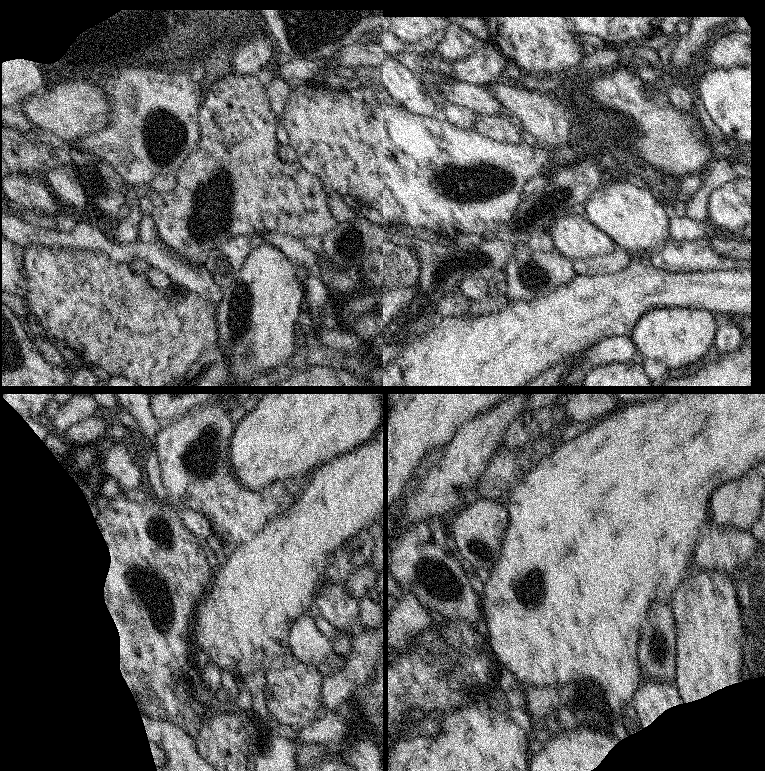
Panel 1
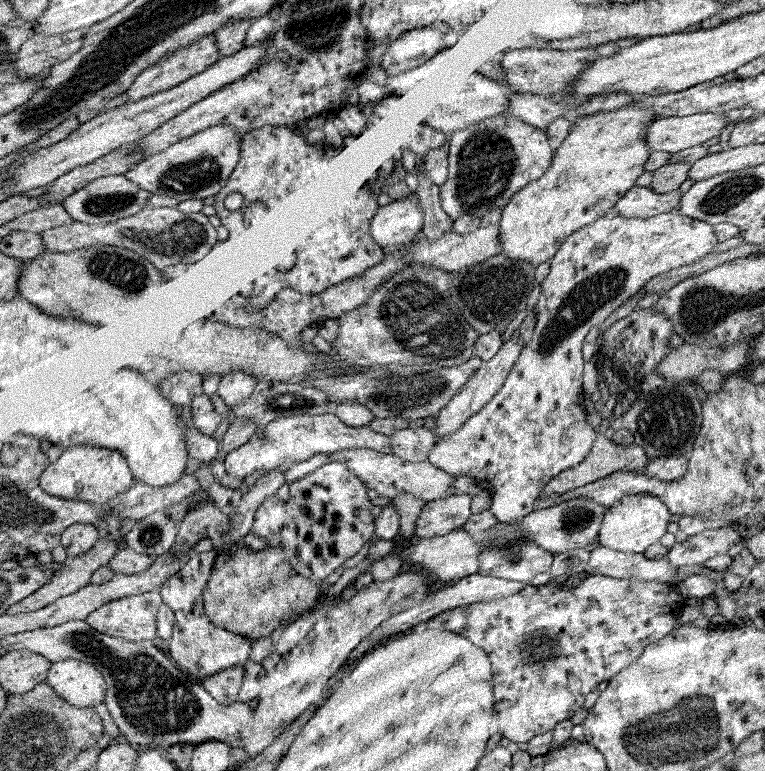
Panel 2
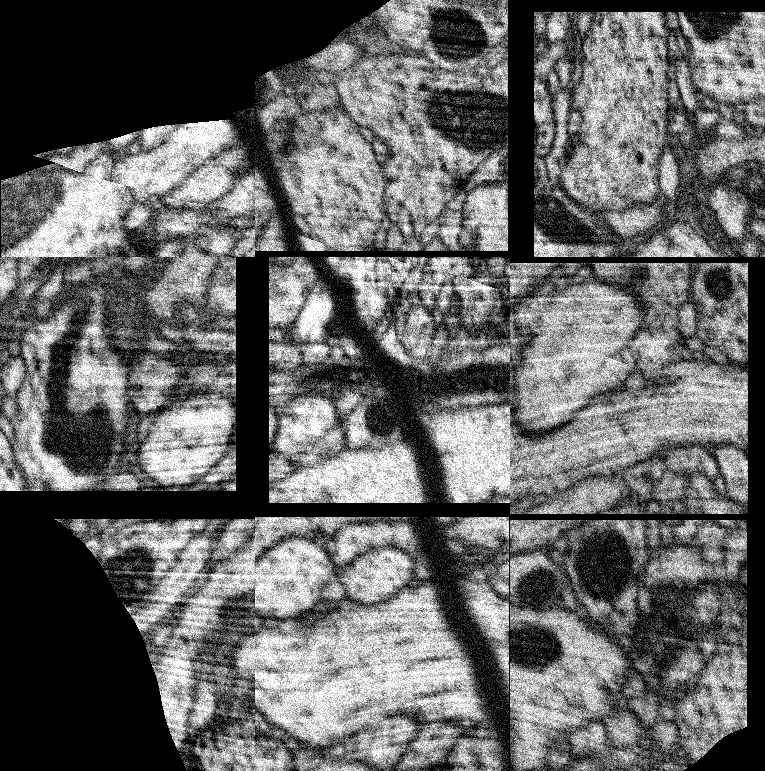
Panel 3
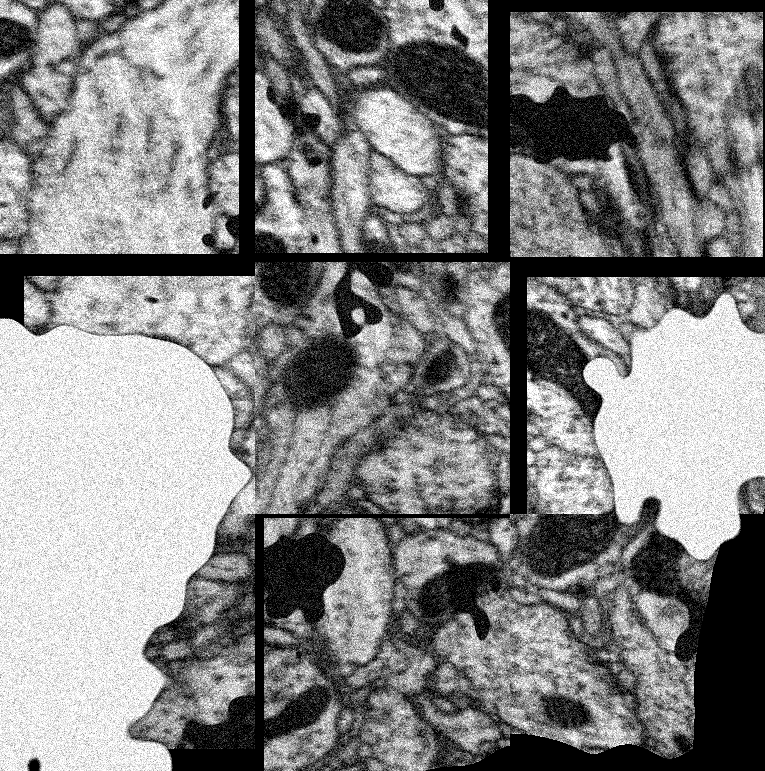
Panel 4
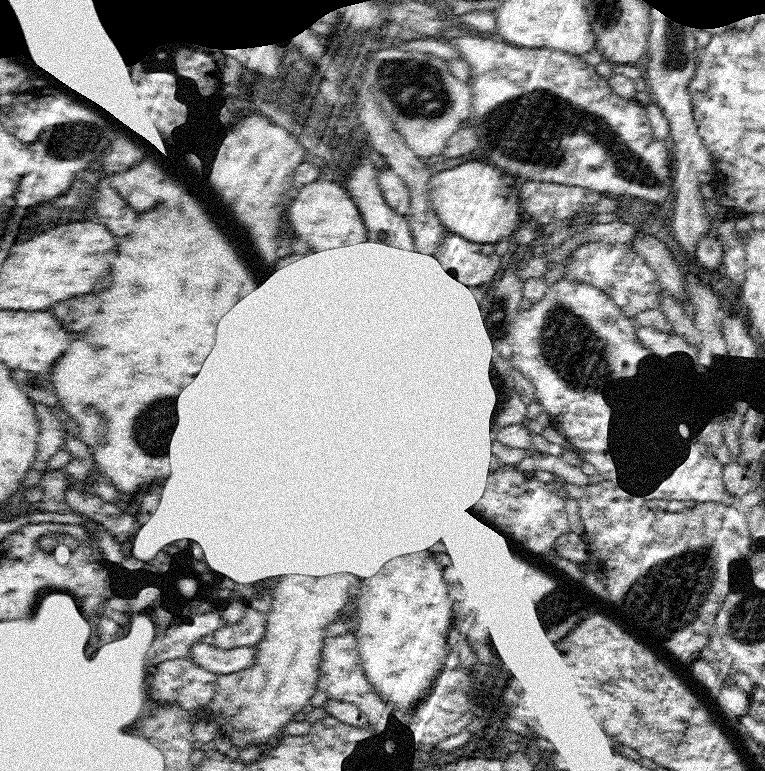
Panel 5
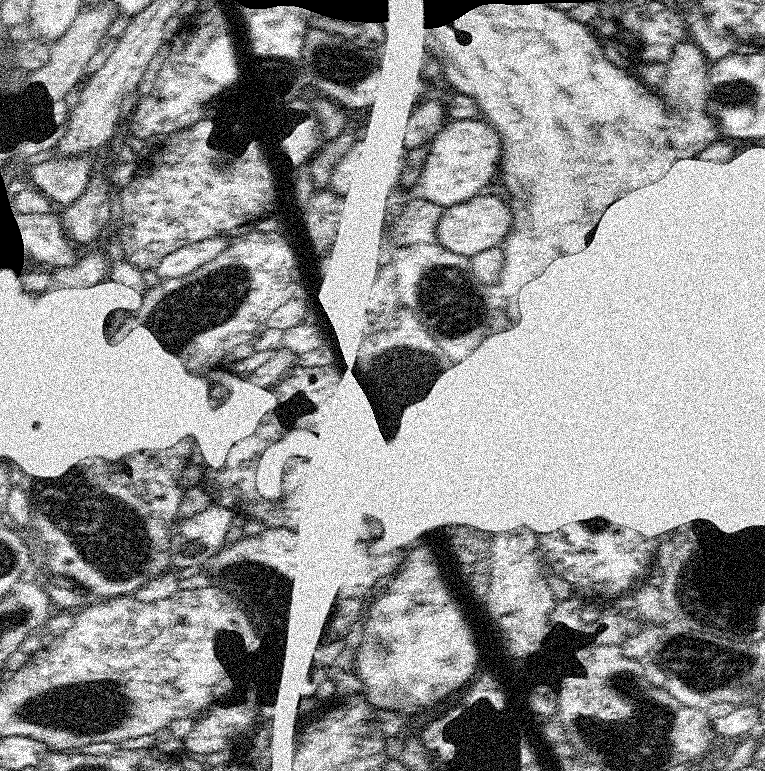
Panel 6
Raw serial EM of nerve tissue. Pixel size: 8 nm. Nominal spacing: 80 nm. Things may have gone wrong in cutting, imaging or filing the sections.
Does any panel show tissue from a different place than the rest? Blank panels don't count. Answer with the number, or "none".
2

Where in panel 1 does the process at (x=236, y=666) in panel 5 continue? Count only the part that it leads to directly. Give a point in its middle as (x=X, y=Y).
(x=305, y=641)

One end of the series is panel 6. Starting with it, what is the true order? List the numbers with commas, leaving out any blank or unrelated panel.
6, 4, 5, 3, 1

